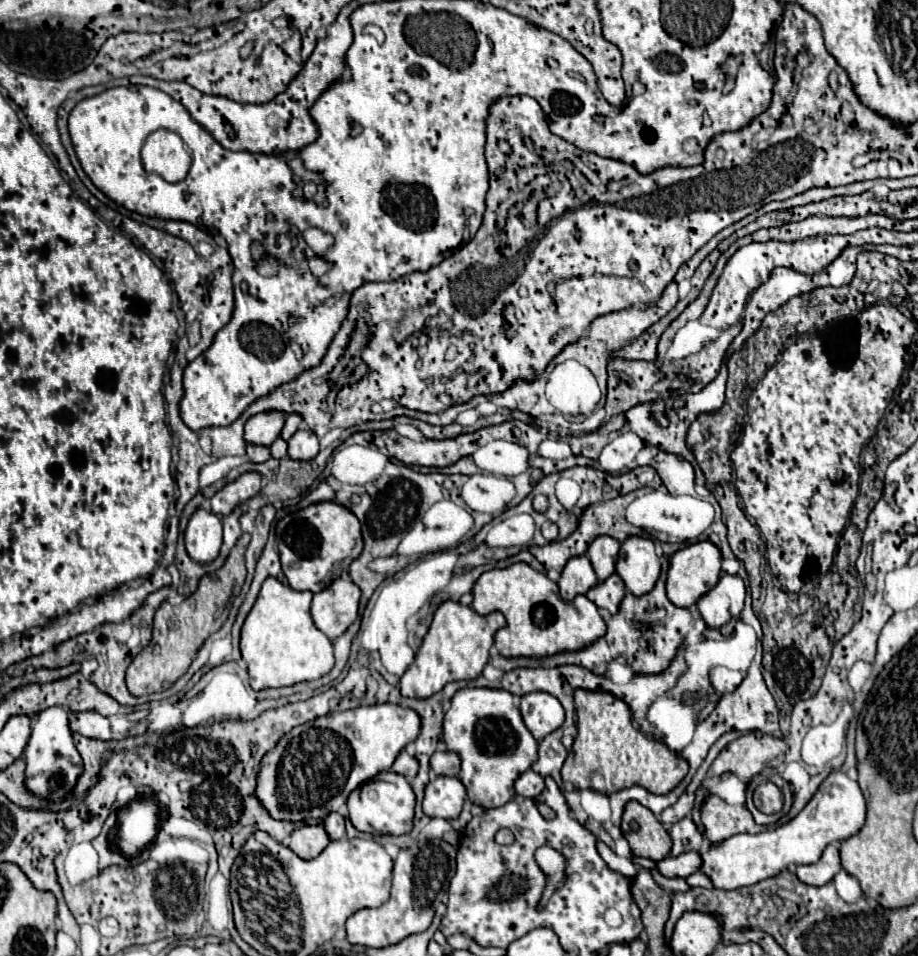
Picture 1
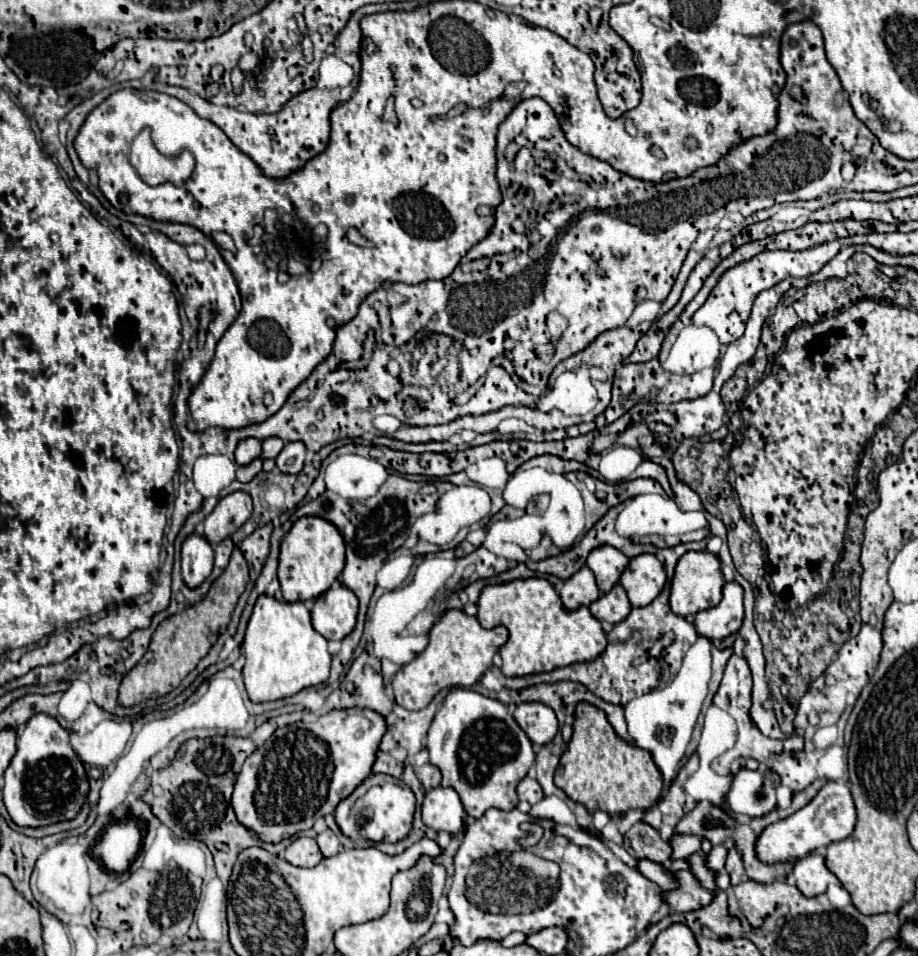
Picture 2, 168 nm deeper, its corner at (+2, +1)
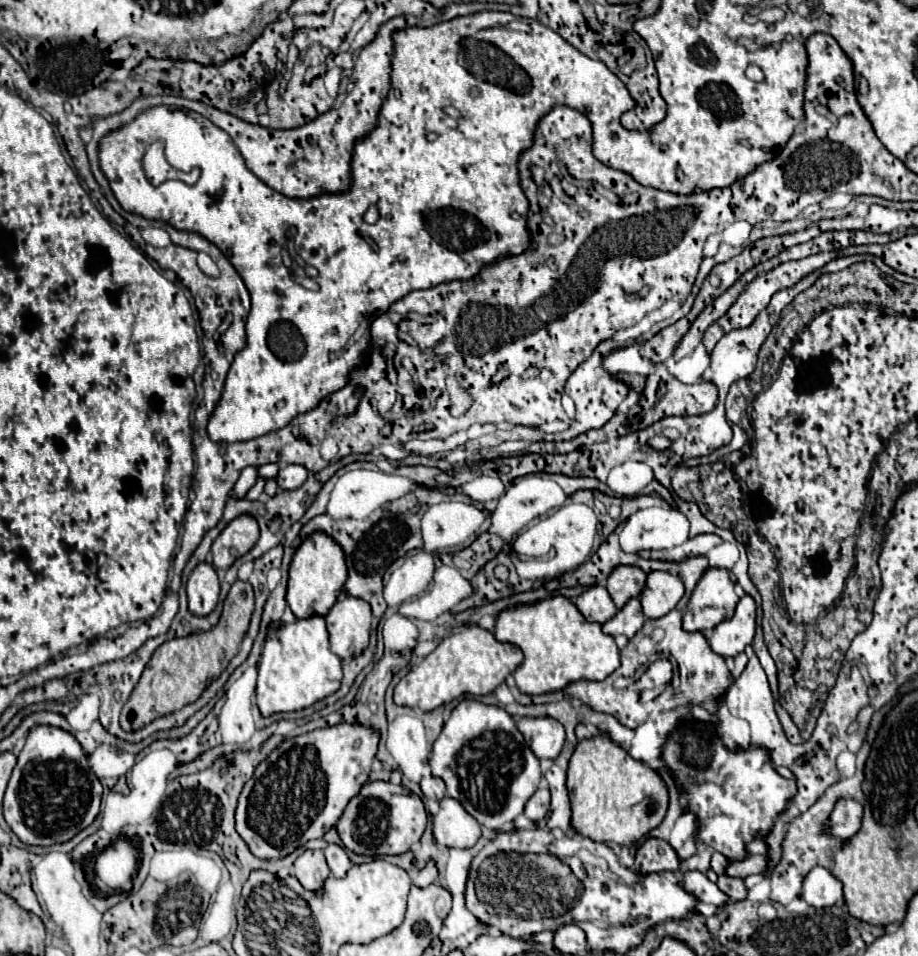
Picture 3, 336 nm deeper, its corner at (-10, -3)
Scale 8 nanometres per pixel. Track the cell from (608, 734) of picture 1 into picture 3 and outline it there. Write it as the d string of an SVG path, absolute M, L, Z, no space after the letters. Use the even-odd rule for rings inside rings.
M605 735L579 741L569 759L567 789L571 795L571 827L575 833L599 843L617 843L619 847L631 847L655 829L663 821L669 803L661 777L641 765L641 761L633 761L627 751Z

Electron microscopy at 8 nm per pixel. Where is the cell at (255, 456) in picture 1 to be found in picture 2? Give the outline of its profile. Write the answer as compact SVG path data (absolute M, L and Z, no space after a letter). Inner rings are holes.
M259 457L253 459L253 461L247 463L247 465L239 465L239 467L237 467L237 479L243 481L243 483L247 483L247 481L251 481L251 479L261 471L261 467L263 467L263 461L261 461Z

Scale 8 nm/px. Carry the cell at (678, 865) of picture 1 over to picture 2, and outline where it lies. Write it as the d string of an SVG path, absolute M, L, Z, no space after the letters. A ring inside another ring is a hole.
M723 845L713 847L707 855L705 855L705 865L711 871L723 871L725 867L725 857L727 857L727 849Z

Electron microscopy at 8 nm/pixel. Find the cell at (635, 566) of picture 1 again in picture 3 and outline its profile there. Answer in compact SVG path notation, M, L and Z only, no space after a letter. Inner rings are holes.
M667 571L649 573L647 585L639 597L645 617L659 619L667 615L679 603L683 593L683 581L677 575L671 575Z

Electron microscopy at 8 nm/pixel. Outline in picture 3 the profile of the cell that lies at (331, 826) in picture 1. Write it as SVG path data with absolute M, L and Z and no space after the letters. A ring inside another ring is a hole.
M327 845L327 849L325 849L323 853L325 853L325 859L327 859L327 865L329 865L331 873L333 873L335 877L345 877L347 871L351 869L351 865L353 865L353 863L349 861L345 849L339 847L339 845Z

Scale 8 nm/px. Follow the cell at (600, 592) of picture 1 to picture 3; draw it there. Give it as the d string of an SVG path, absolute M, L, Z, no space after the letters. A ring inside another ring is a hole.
M631 599L623 609L617 611L617 615L613 619L609 619L603 625L603 633L611 635L611 637L625 635L627 639L631 639L643 627L643 621L645 621L645 617L643 617L639 599Z

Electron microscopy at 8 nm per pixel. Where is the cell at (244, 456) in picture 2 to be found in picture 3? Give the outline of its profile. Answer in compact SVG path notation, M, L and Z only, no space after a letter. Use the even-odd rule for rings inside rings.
M245 467L245 469L241 471L241 475L239 475L239 479L237 479L231 495L233 495L235 499L243 499L243 497L247 495L247 491L255 485L255 481L257 481L257 469L255 469L255 467Z

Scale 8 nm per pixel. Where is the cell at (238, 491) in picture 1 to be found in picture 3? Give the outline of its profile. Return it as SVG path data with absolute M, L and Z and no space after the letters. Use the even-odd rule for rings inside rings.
M251 515L237 517L213 541L213 547L211 547L213 567L229 569L235 563L235 559L243 557L245 553L249 553L253 549L257 539L259 539L257 521Z

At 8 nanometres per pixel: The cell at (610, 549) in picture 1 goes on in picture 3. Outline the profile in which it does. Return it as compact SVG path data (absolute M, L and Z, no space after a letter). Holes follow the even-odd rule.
M621 565L621 569L615 569L609 575L609 581L605 587L607 587L613 603L617 605L617 609L621 609L629 599L641 595L645 581L647 581L647 573L641 573L641 569Z

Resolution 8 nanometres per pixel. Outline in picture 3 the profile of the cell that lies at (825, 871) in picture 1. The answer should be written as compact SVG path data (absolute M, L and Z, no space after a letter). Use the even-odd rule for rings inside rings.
M815 867L803 881L801 897L811 907L831 907L843 897L843 885L827 869Z

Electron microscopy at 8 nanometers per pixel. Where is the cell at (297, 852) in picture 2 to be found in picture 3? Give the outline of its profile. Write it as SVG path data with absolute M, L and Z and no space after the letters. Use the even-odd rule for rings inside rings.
M305 851L295 861L293 875L307 891L319 891L329 877L329 867L323 851Z

